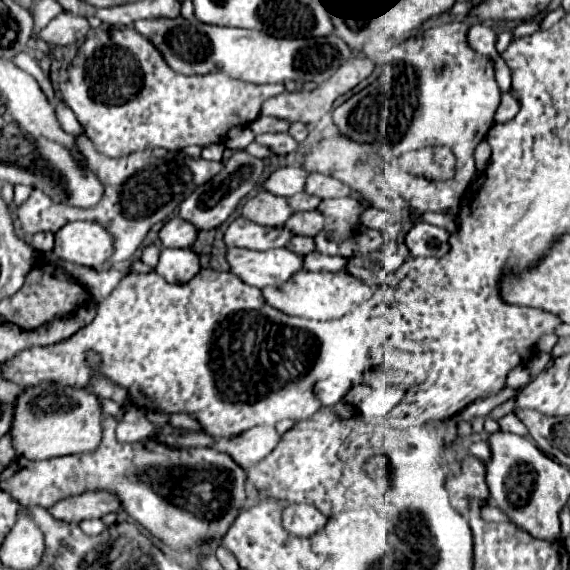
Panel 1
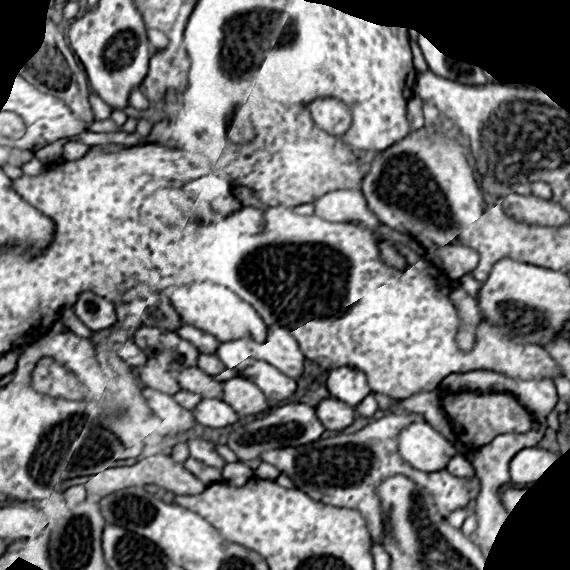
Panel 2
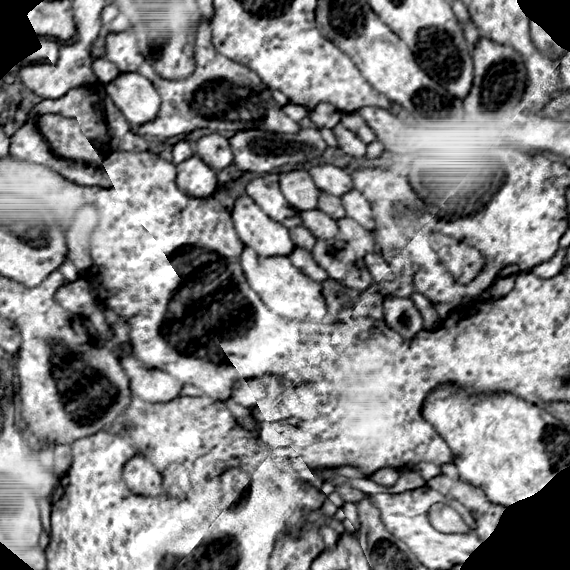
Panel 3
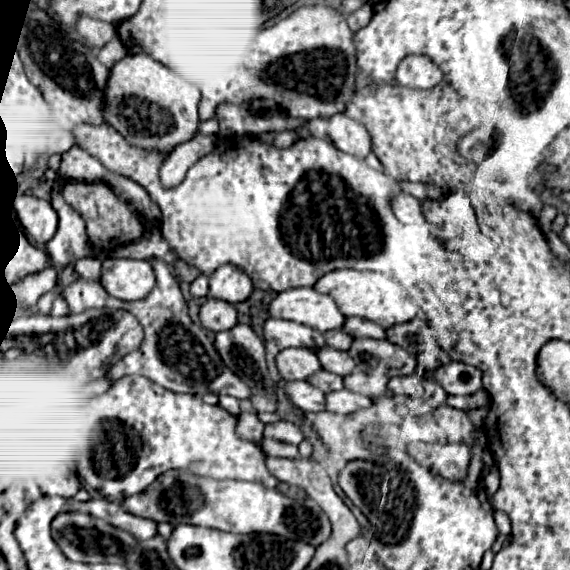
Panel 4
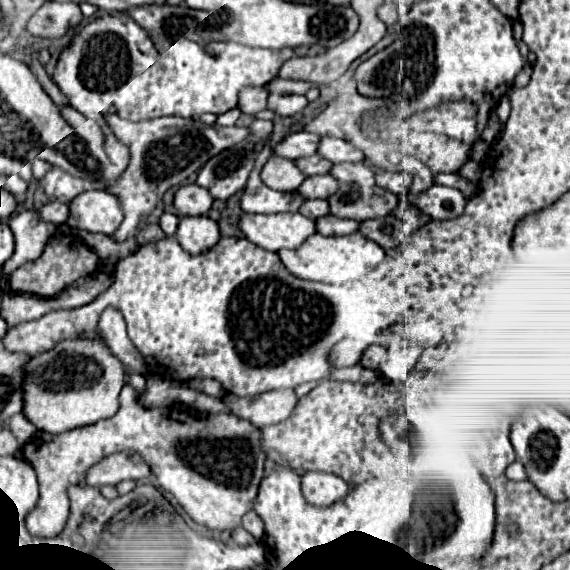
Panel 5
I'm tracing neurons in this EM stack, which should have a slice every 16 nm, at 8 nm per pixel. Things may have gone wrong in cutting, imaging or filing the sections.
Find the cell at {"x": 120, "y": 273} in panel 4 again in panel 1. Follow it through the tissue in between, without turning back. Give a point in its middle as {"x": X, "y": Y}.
{"x": 89, "y": 244}

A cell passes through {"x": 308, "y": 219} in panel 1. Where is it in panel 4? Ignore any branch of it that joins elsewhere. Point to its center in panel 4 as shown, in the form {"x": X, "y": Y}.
{"x": 340, "y": 362}

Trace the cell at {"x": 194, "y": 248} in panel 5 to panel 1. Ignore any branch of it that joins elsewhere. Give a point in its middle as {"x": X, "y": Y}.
{"x": 175, "y": 265}

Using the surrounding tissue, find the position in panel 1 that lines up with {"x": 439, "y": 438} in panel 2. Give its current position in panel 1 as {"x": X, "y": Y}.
{"x": 72, "y": 258}

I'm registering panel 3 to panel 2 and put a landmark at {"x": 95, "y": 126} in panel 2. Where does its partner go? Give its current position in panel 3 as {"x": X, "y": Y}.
{"x": 359, "y": 497}

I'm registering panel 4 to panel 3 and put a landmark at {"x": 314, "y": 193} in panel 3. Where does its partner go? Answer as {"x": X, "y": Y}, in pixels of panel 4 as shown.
{"x": 308, "y": 374}

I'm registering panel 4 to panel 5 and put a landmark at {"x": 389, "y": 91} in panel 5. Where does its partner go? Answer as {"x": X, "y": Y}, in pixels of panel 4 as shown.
{"x": 378, "y": 472}

